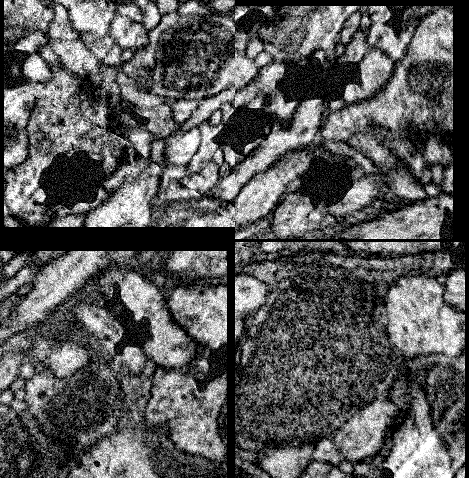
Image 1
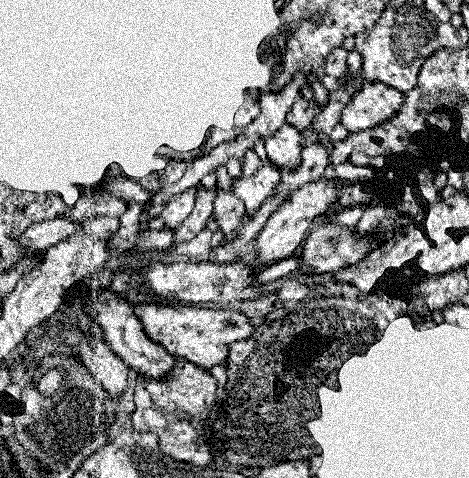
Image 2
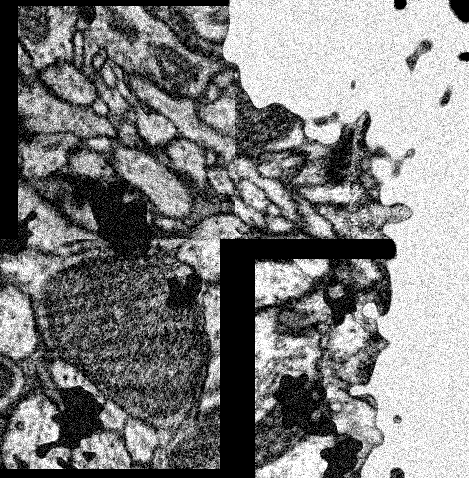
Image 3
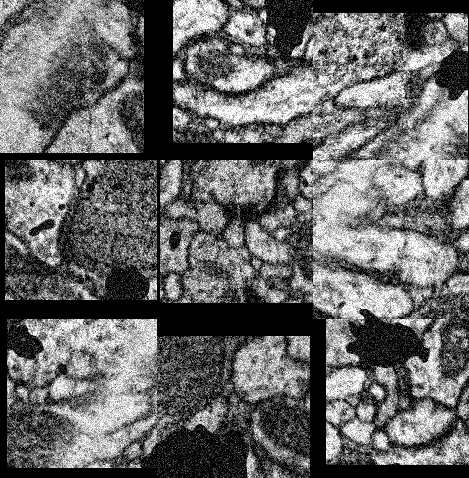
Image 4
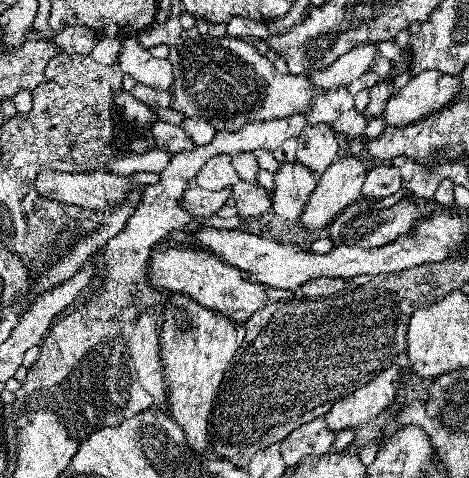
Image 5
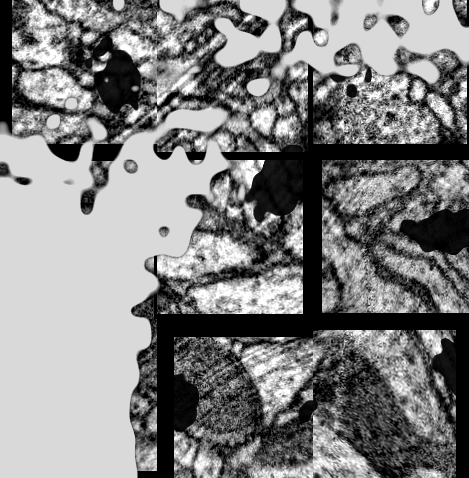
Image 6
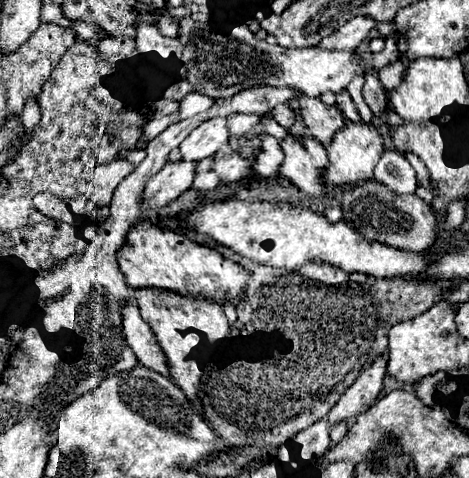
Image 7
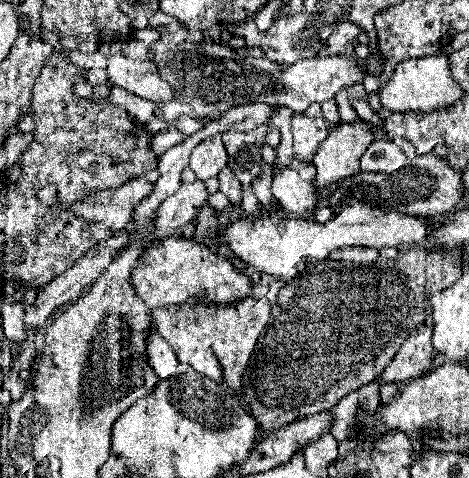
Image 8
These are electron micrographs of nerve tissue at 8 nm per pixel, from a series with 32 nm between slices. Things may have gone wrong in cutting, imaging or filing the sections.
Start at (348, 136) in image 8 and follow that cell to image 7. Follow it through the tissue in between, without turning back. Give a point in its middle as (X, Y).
(353, 155)

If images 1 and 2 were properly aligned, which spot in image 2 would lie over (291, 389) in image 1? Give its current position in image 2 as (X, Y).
(288, 409)

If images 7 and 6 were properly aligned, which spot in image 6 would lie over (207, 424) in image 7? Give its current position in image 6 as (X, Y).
(254, 440)

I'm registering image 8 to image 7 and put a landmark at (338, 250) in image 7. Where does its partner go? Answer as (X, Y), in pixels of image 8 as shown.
(359, 228)

